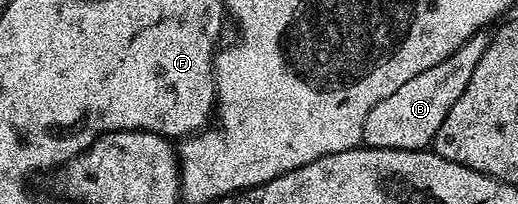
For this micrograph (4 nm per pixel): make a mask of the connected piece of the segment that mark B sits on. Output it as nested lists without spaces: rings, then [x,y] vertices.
[[[488,30],[475,32],[468,41],[459,45],[459,49],[455,49],[455,53],[451,53],[451,57],[439,61],[439,65],[431,65],[431,69],[423,69],[423,73],[411,77],[411,81],[399,85],[391,97],[383,97],[383,101],[367,113],[367,121],[363,121],[362,144],[375,149],[426,150],[435,133],[439,133],[439,125],[443,125],[447,113],[451,113],[455,101],[463,97],[463,89],[467,89],[475,65],[479,65],[483,53],[487,53],[490,38]]]

